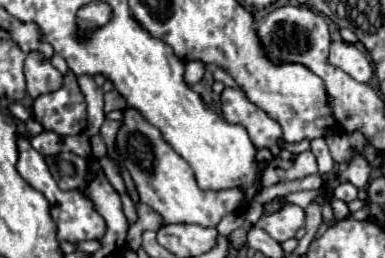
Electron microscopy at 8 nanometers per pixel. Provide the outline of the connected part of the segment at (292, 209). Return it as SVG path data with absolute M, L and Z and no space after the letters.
M284 204L280 210L268 216L262 214L256 226L268 232L274 240L284 242L288 238L294 238L296 232L304 226L304 210L296 204Z

